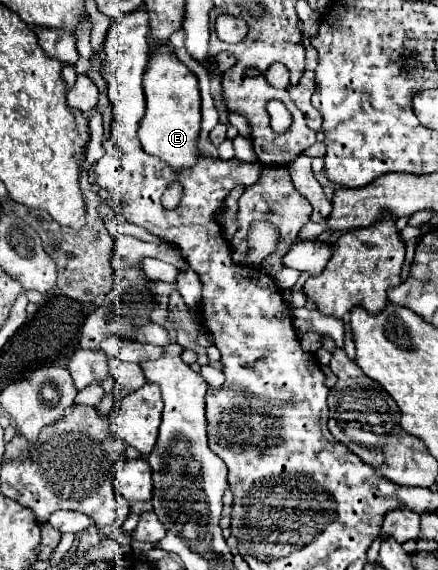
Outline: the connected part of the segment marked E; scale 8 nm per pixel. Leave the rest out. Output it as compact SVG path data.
M171 42L159 46L151 54L143 76L143 92L147 100L145 116L139 124L139 140L143 150L155 158L161 158L175 170L195 166L195 162L199 162L201 96L197 76L175 58Z

